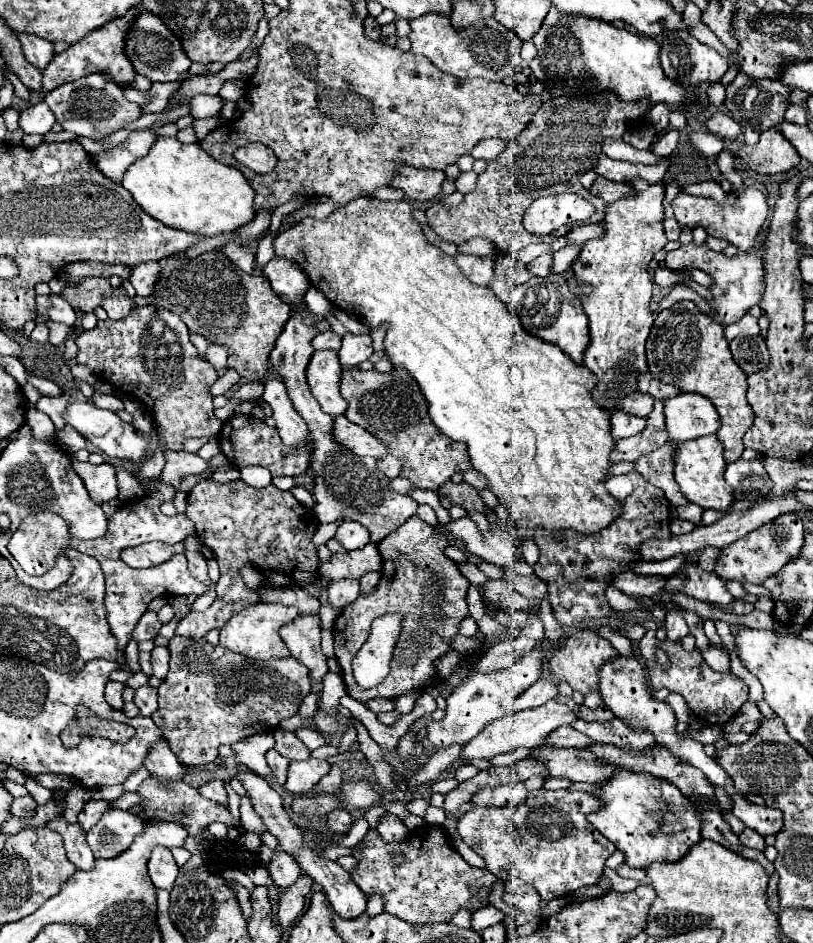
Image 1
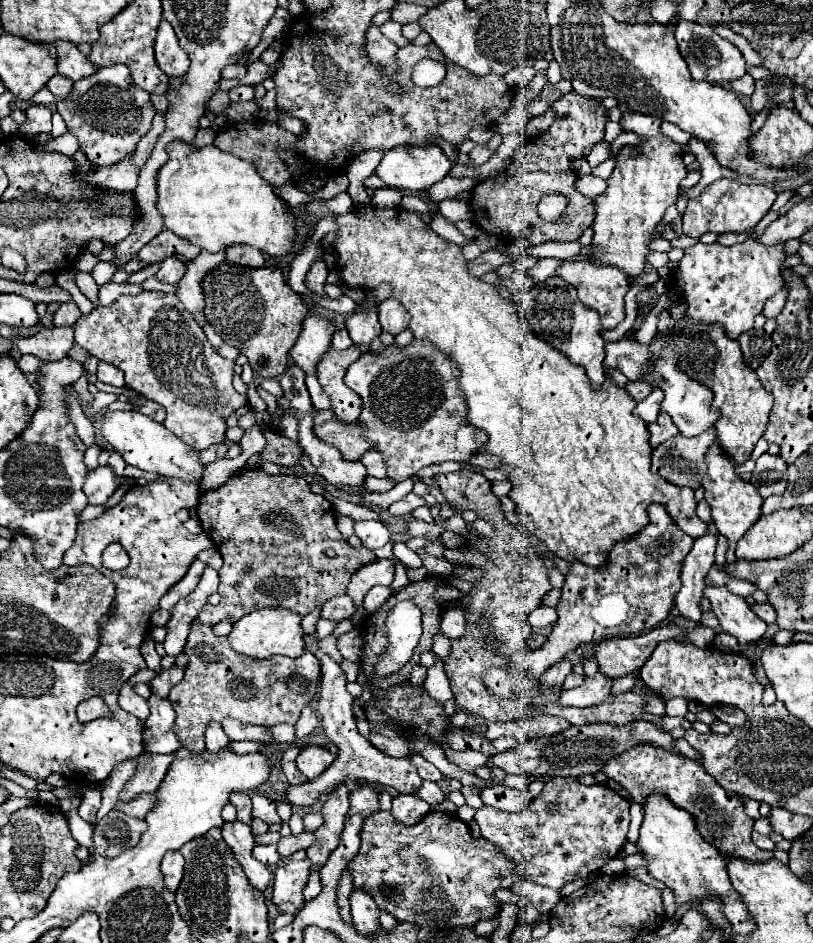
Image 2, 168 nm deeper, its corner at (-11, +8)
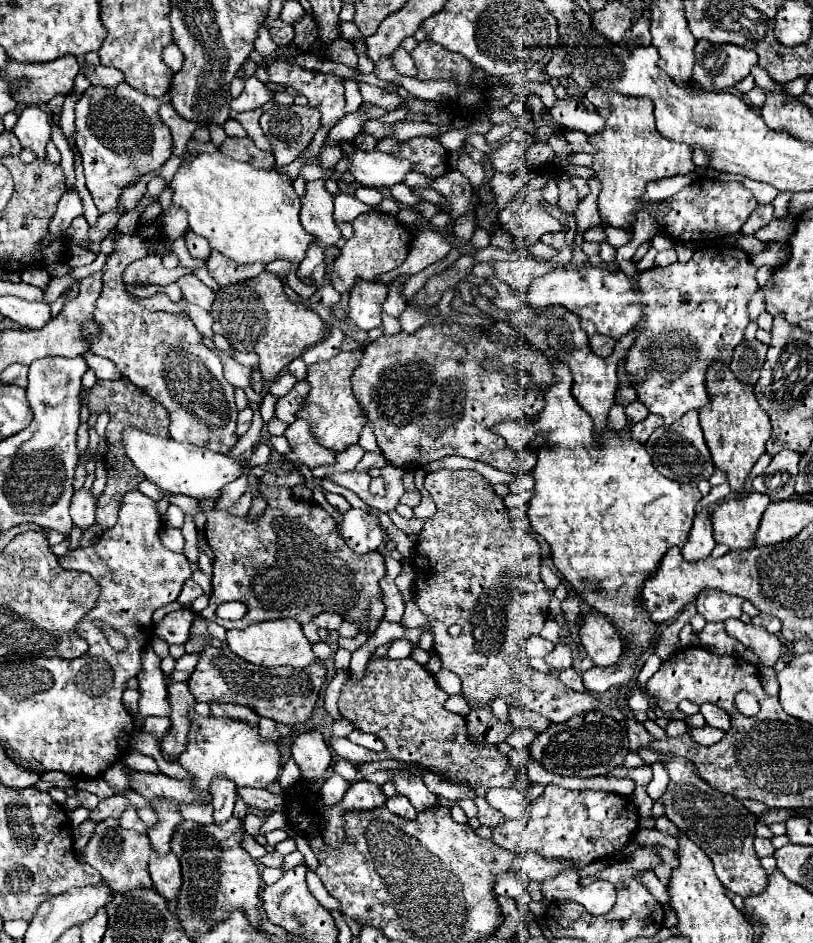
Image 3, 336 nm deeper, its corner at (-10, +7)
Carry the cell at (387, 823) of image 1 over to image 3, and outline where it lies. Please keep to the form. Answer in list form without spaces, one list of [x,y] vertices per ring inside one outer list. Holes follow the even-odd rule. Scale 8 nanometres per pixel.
[[[393,796],[393,798],[389,798],[387,800],[387,804],[385,804],[393,814],[397,814],[397,816],[401,816],[401,818],[405,818],[405,820],[415,820],[417,818],[417,810],[413,808],[413,804],[407,800],[407,798],[403,798],[403,796]]]

